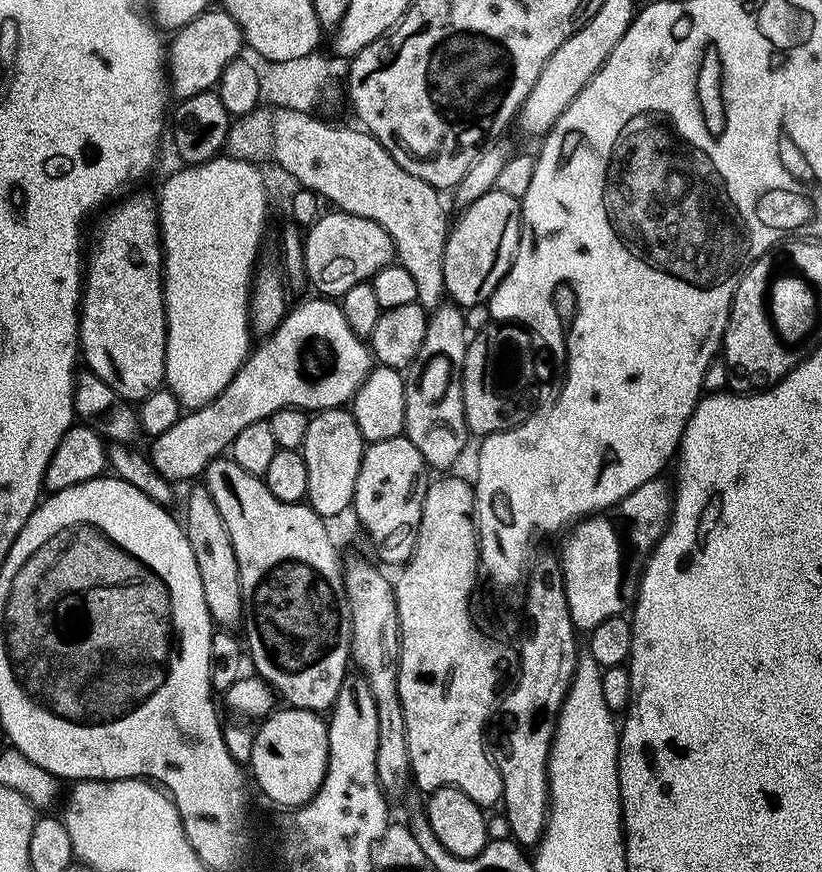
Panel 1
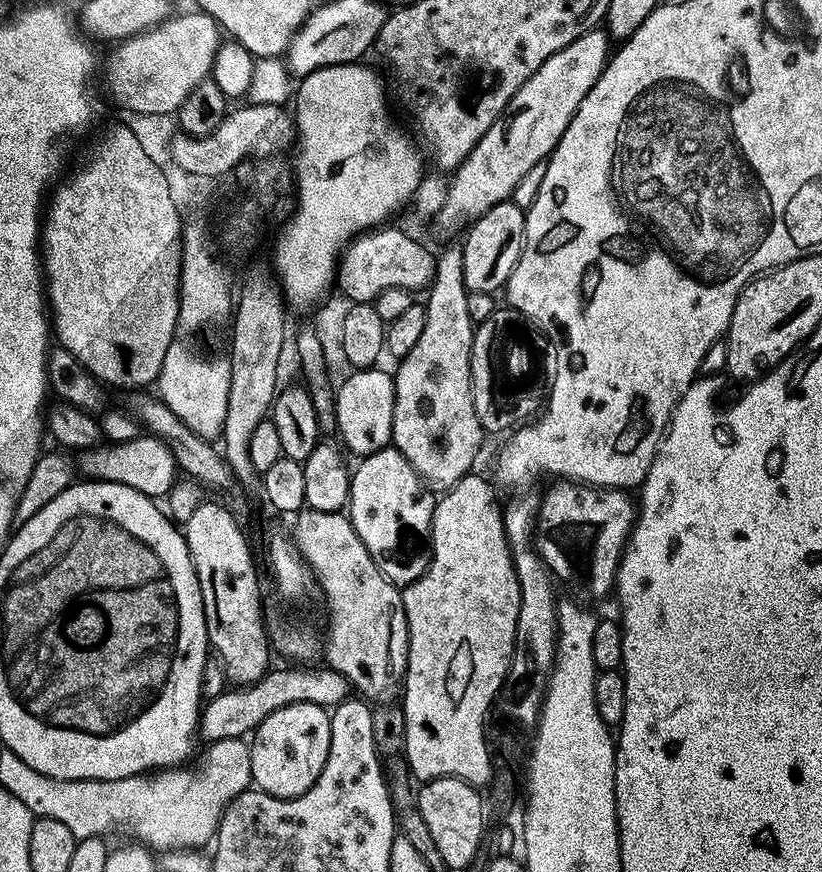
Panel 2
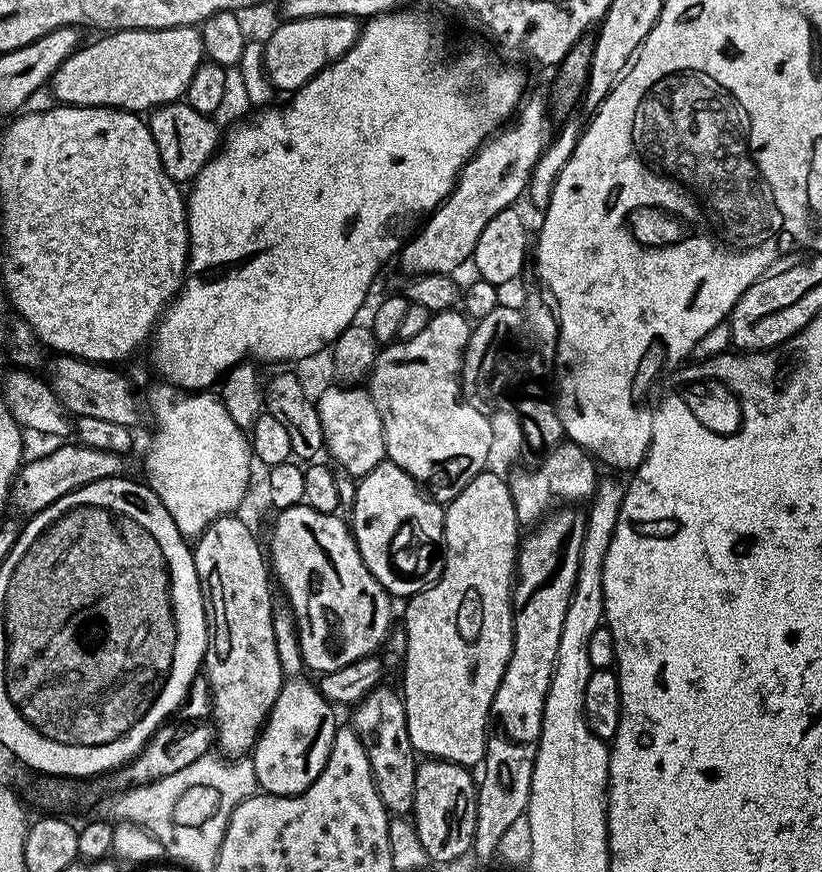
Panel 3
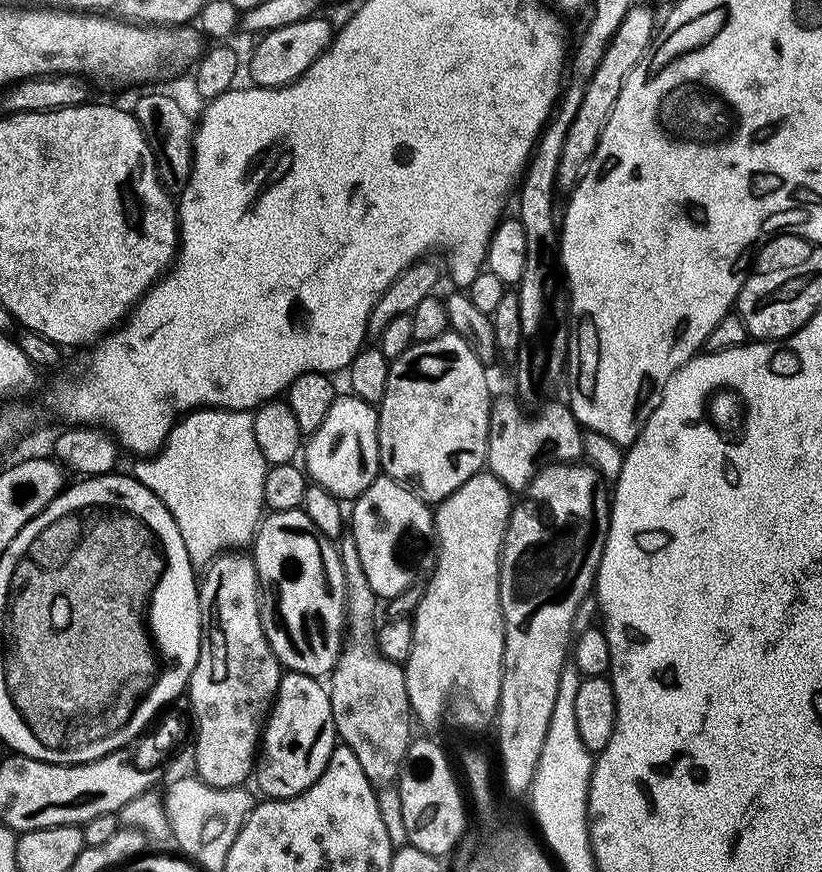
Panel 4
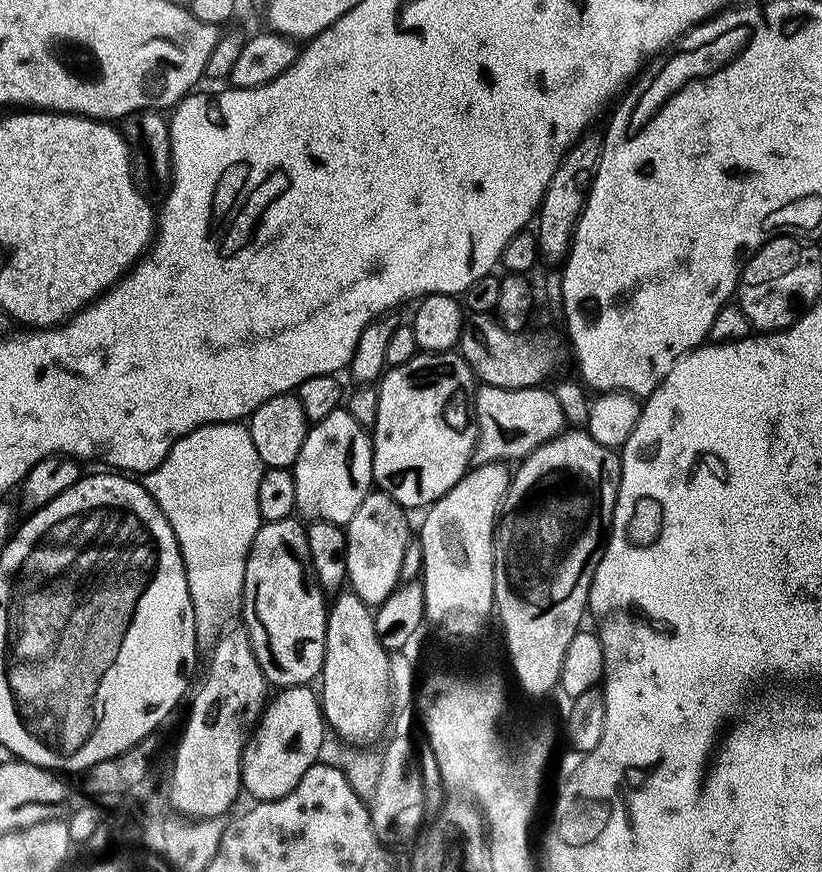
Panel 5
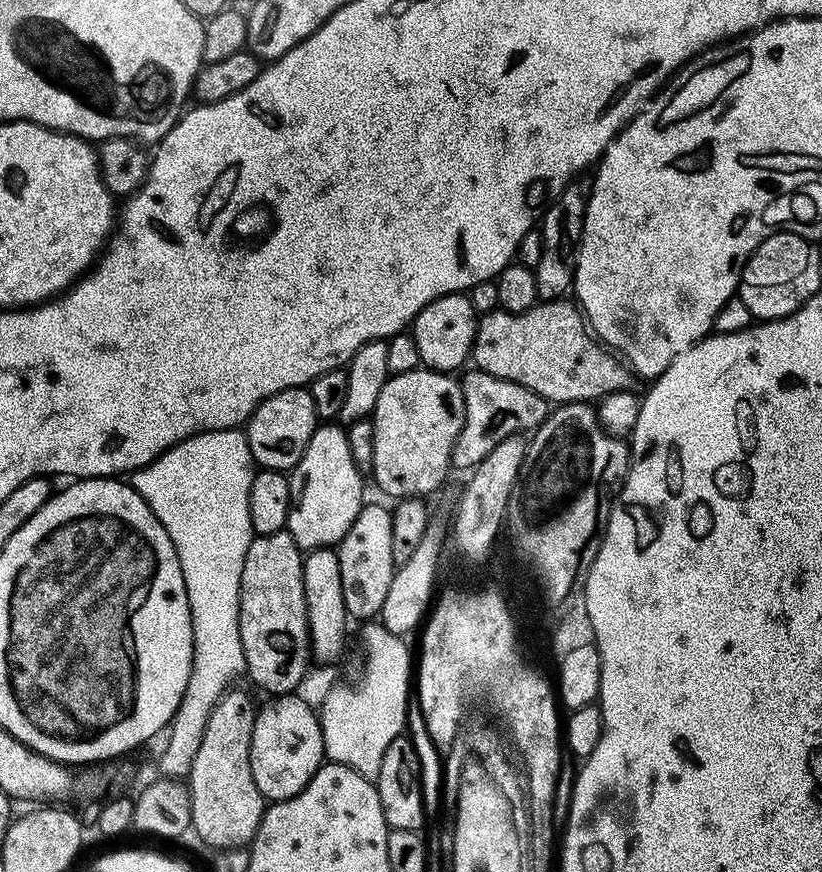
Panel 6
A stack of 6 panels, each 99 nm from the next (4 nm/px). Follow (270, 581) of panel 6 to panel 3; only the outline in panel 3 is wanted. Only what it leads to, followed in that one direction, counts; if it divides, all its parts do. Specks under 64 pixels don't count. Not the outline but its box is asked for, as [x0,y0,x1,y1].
[270,503,393,674]

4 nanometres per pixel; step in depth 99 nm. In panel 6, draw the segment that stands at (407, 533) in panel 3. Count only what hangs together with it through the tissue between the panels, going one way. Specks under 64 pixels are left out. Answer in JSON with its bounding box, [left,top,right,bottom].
[338,503,394,622]

